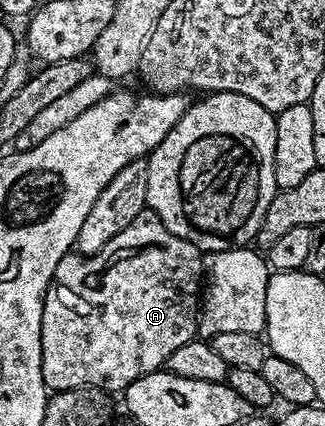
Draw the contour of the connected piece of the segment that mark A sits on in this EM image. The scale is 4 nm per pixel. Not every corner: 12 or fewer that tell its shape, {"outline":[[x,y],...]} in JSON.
{"outline":[[142,210],[56,263],[47,390],[114,395],[195,340],[204,253]]}

